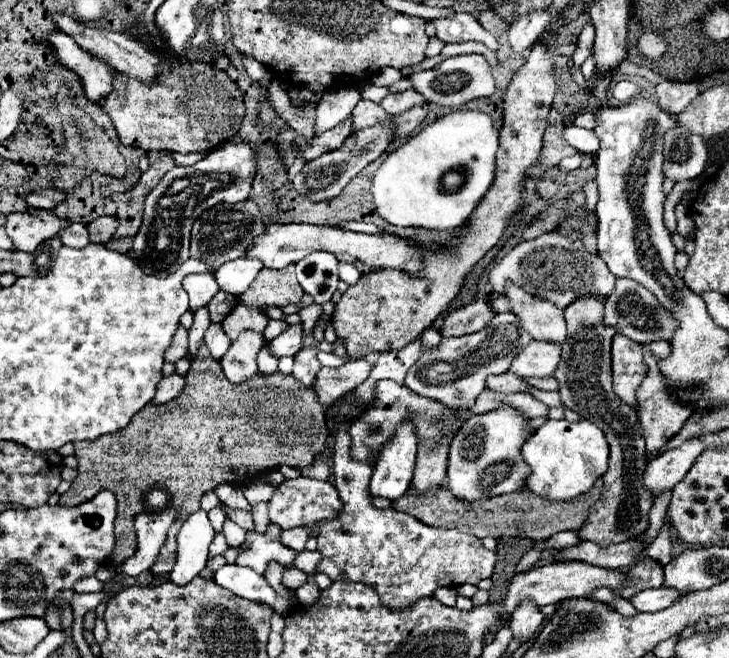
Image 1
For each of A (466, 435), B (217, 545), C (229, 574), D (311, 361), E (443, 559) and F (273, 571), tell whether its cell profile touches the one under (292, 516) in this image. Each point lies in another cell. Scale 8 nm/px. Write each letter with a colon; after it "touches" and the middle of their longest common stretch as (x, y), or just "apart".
A: apart
B: apart
C: apart
D: apart
E: touches (342, 502)
F: apart

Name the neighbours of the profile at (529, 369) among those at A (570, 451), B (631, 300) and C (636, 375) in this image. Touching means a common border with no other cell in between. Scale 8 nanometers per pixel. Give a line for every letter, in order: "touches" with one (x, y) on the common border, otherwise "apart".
A: apart
B: apart
C: apart

